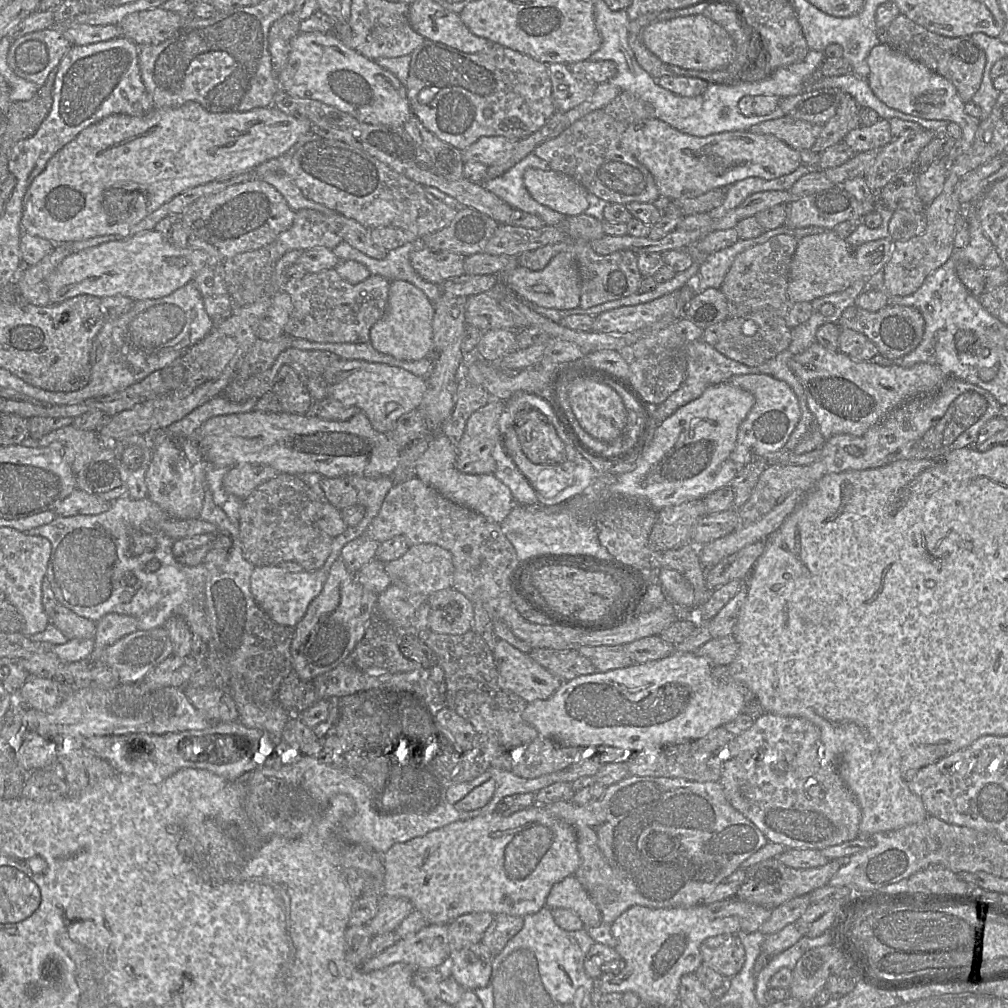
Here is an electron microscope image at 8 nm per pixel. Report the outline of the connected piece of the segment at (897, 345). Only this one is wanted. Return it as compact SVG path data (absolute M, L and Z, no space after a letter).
M888 305L877 312L852 306L842 313L837 325L865 335L876 345L879 354L888 359L898 359L914 351L920 344L925 331L925 320L921 312L907 306Z

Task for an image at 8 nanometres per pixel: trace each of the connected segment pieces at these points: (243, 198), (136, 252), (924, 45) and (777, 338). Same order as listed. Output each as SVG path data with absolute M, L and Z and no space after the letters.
M249 180L205 195L192 203L179 218L201 239L217 248L224 260L264 247L293 223L295 211L270 184Z
M150 230L67 256L49 276L49 298L51 304L84 294L99 298L122 295L134 301L161 298L192 281L206 262L204 251L178 247Z
M899 14L888 28L885 44L951 81L965 103L971 101L980 88L986 54L971 36L942 36L916 24L905 15Z
M758 311L740 317L728 317L706 328L701 337L724 356L749 367L759 366L788 348L791 328L774 311Z

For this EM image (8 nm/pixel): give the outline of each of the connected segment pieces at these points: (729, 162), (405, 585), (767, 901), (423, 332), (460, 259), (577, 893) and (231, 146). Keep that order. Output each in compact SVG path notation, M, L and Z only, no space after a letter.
M657 118L642 119L628 125L621 137L621 147L648 169L659 189L660 198L668 199L694 198L749 177L774 180L792 173L802 164L800 152L773 135L757 134L748 130L696 137L681 133Z
M417 544L398 558L385 564L391 584L397 585L412 594L430 596L433 593L452 587L454 565L451 553L436 544Z
M769 858L746 869L744 882L735 897L744 902L774 909L790 899L810 893L814 889L828 884L828 881L842 865L843 860L833 859L823 866L795 869L785 866L774 858Z
M392 281L388 304L382 318L371 328L371 345L380 353L398 360L417 361L429 358L433 349L435 305L416 286L405 281Z
M421 247L410 254L410 263L424 280L442 285L465 274L465 258L457 253Z
M574 874L552 886L545 906L573 911L582 920L585 929L602 923L600 911Z
M188 102L179 107L155 108L142 117L113 114L88 126L74 140L66 144L48 161L45 169L29 186L23 201L21 225L23 233L50 240L54 244L70 244L98 236L127 233L149 214L160 208L175 196L196 186L206 184L222 177L243 173L269 160L286 154L300 137L312 134L308 120L287 115L274 106L255 108L246 112L212 113L196 102Z

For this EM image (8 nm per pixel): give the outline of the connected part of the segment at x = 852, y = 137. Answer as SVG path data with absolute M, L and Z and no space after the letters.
M880 118L871 126L860 125L843 139L855 153L883 148L894 140L888 119Z

